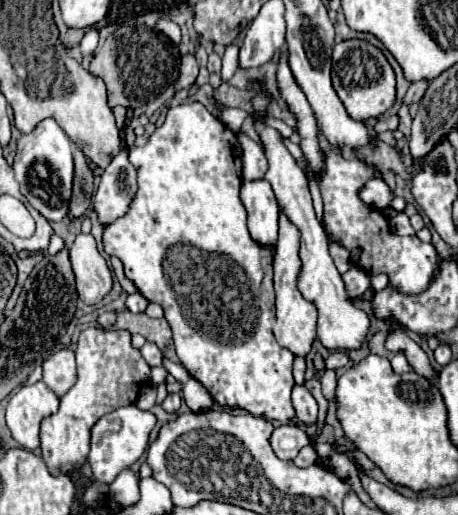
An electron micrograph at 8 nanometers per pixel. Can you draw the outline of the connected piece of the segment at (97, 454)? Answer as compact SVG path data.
M136 405L120 407L116 411L110 411L108 415L102 415L90 435L90 453L88 453L88 465L92 469L92 477L96 483L106 483L110 485L118 473L132 463L136 463L142 453L148 447L148 435L156 425L156 417L150 411L142 411Z

